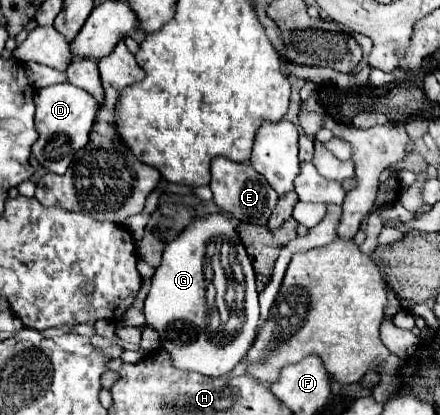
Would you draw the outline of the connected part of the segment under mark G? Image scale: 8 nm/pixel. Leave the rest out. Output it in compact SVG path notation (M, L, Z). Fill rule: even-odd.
M215 212L193 218L193 222L165 246L163 262L155 270L151 278L151 290L145 300L145 320L149 326L153 326L161 340L165 350L171 354L173 366L189 372L199 372L205 376L225 376L251 348L255 336L257 336L257 322L259 322L259 304L257 304L257 290L255 290L255 272L251 266L251 260L239 240L239 234L235 230L235 224L229 216ZM205 266L213 268L213 286L217 288L217 306L221 308L221 326L217 332L207 332L207 300L205 300Z

